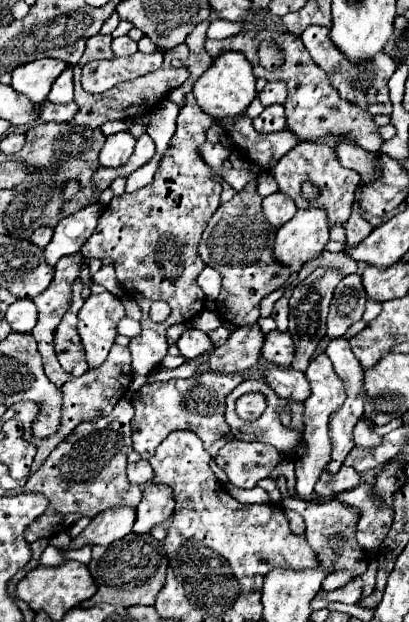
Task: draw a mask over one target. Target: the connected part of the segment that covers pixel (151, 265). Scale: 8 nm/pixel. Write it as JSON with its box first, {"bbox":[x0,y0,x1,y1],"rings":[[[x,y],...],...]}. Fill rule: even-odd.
{"bbox":[81,91,221,375],"rings":[[[189,91],[177,117],[177,131],[171,147],[161,159],[153,183],[137,193],[113,197],[99,217],[95,233],[81,249],[87,259],[113,259],[121,287],[141,307],[143,331],[129,343],[135,375],[149,375],[163,361],[167,355],[167,327],[191,321],[205,307],[205,293],[197,285],[197,275],[203,271],[205,263],[201,261],[197,247],[209,217],[221,203],[221,185],[211,179],[213,169],[203,163],[197,147],[205,141],[205,133],[211,125],[213,119],[197,107],[195,97]],[[153,301],[167,301],[171,305],[171,315],[163,325],[155,325],[149,319]]]}

